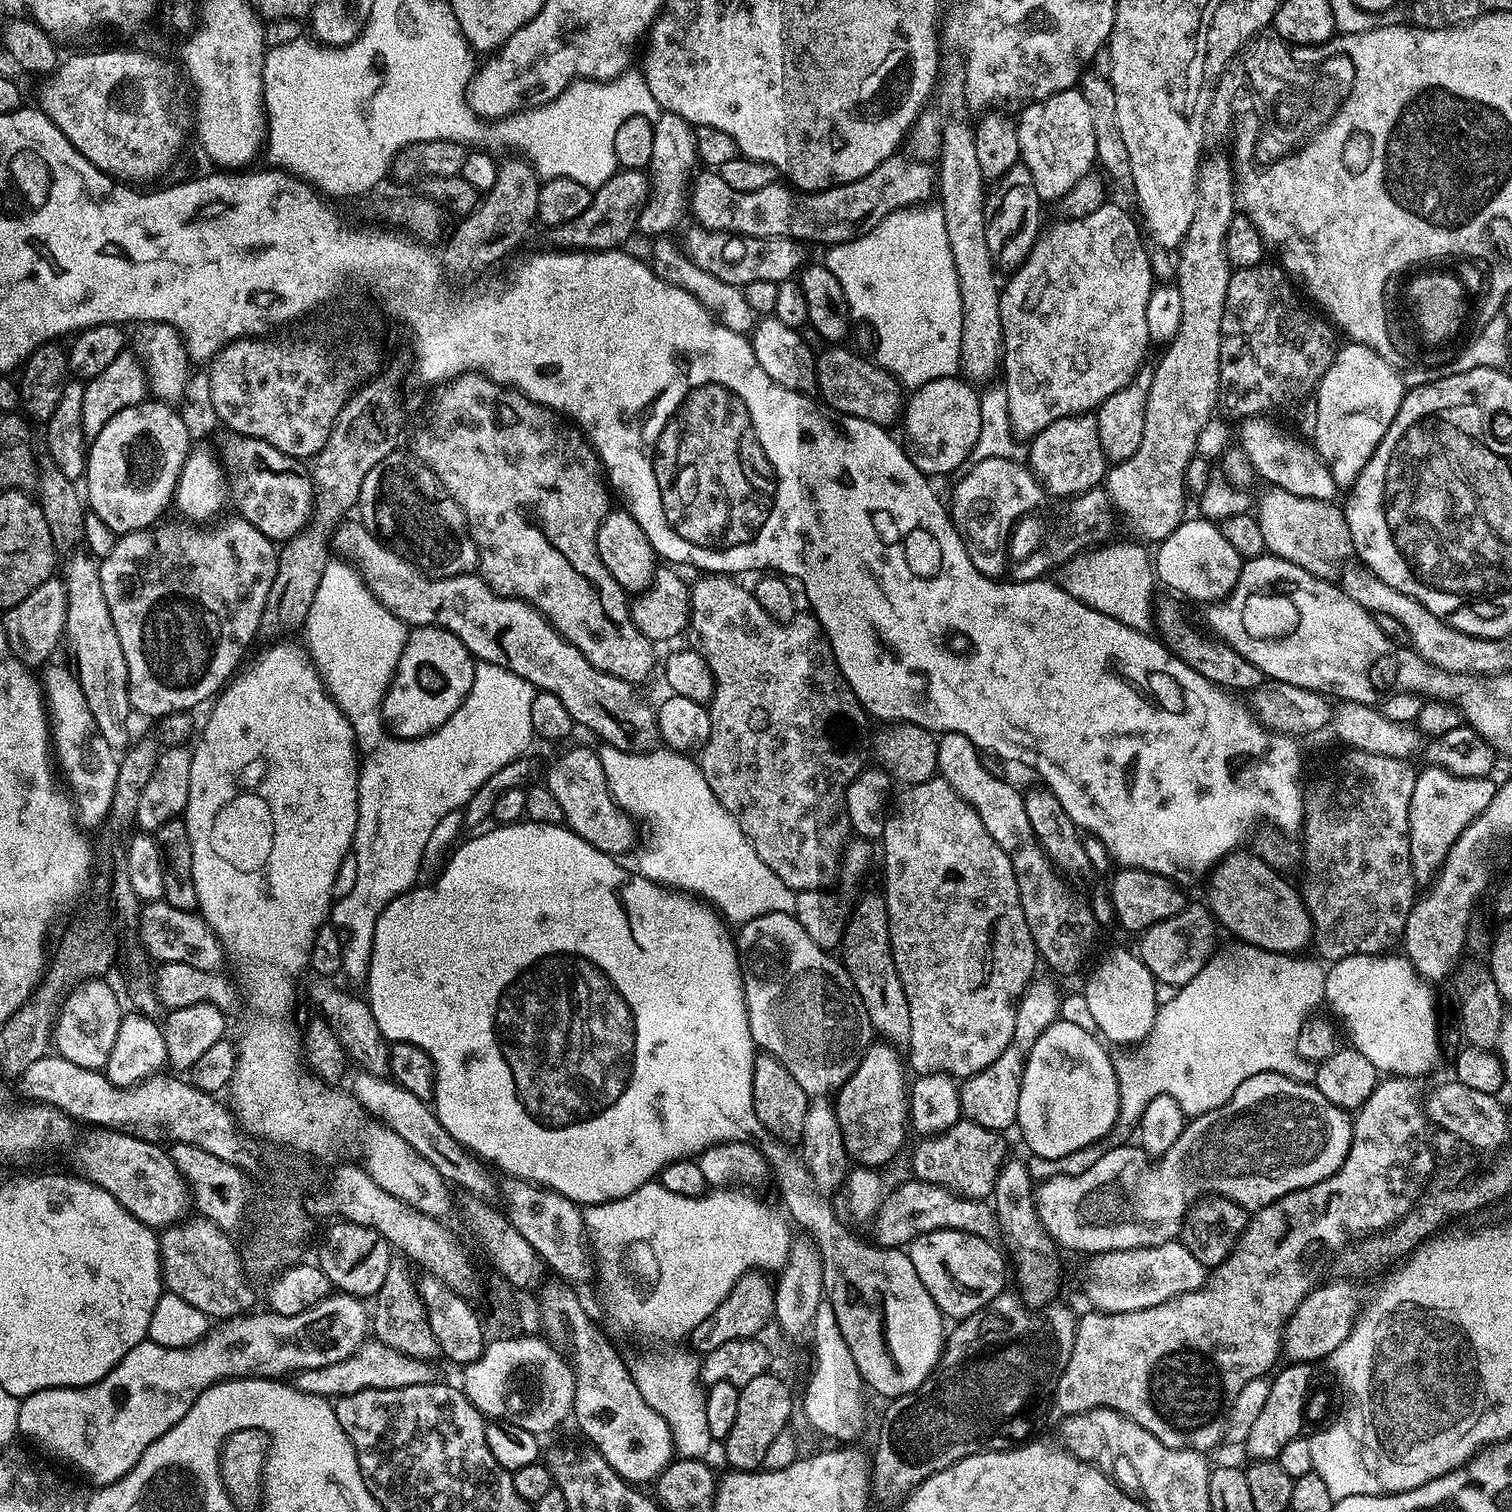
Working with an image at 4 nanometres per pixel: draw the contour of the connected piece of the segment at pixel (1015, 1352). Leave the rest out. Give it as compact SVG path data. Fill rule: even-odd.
M1008 1290L1001 1292L998 1298L994 1298L982 1310L965 1316L959 1321L955 1325L956 1329L953 1332L951 1329L947 1333L940 1361L936 1363L935 1370L924 1379L922 1386L918 1386L913 1392L907 1392L887 1401L888 1409L880 1420L880 1433L876 1436L876 1453L870 1456L870 1492L871 1495L876 1495L878 1503L903 1505L904 1501L915 1492L916 1487L926 1482L926 1478L954 1466L962 1458L983 1452L1004 1452L1007 1448L1025 1443L1031 1437L1028 1435L1035 1430L1036 1423L1043 1418L1048 1404L1050 1408L1050 1401L1058 1386L1058 1378L1062 1378L1062 1370L1066 1370L1066 1362L1070 1362L1070 1354L1074 1350L1077 1313L1074 1314L1070 1309L1062 1308L1058 1302L1035 1312L1025 1306L1019 1295L1012 1293L1011 1296L1010 1292Z

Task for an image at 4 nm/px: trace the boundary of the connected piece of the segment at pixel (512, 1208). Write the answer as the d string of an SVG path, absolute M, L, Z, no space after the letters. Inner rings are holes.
M517 1178L505 1179L505 1184L499 1185L498 1192L504 1195L502 1211L508 1220L534 1246L545 1265L548 1264L557 1272L559 1279L564 1282L584 1280L594 1270L590 1261L590 1252L586 1247L584 1217L581 1209L570 1198L558 1194L553 1188L545 1188L530 1180Z

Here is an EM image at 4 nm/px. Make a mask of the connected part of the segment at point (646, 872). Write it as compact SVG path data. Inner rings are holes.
M604 746L599 749L599 753L612 797L625 812L644 812L645 818L652 823L652 845L640 856L640 875L669 889L705 898L718 907L725 921L736 926L771 912L795 913L797 893L786 886L786 882L782 882L782 878L778 878L778 874L774 874L774 870L770 870L770 866L766 866L762 858L758 858L754 846L746 838L738 822L721 806L718 798L714 798L714 790L710 790L699 763L691 755L673 752L667 746L646 752L623 752Z

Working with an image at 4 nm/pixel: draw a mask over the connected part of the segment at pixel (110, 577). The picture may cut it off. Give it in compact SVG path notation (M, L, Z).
M233 514L229 520L224 520L221 524L214 525L213 528L199 528L196 525L199 523L196 522L188 522L192 524L164 523L160 522L153 527L144 528L141 532L123 533L117 539L114 550L110 550L110 554L103 557L98 564L102 591L105 594L114 629L117 630L126 658L126 669L129 670L128 688L132 712L136 714L141 712L142 715L153 716L153 718L168 716L171 712L196 710L203 700L211 701L233 679L234 673L241 667L240 659L243 658L244 651L251 646L252 639L257 639L262 614L266 610L267 595L270 594L270 588L279 568L277 545L270 538L266 538L262 530L258 530L249 520L239 514Z

